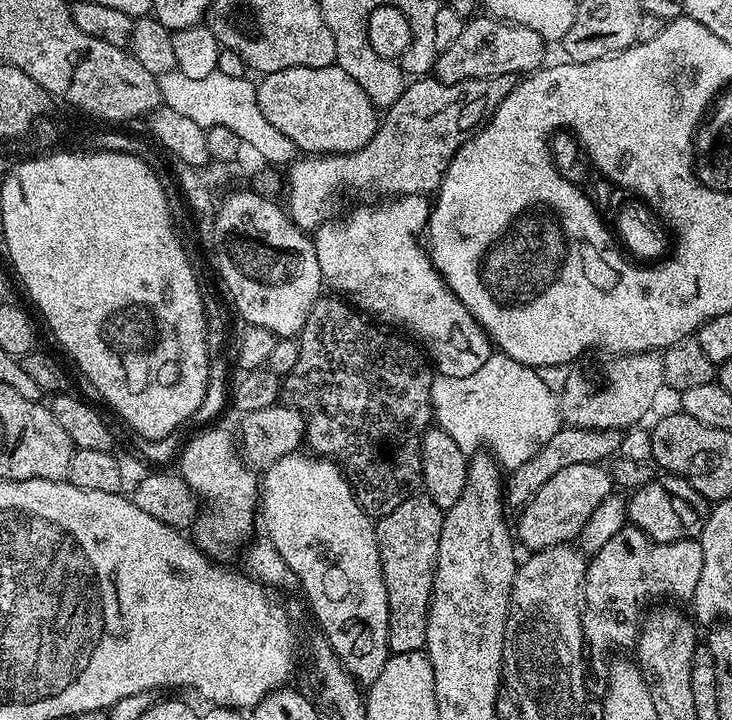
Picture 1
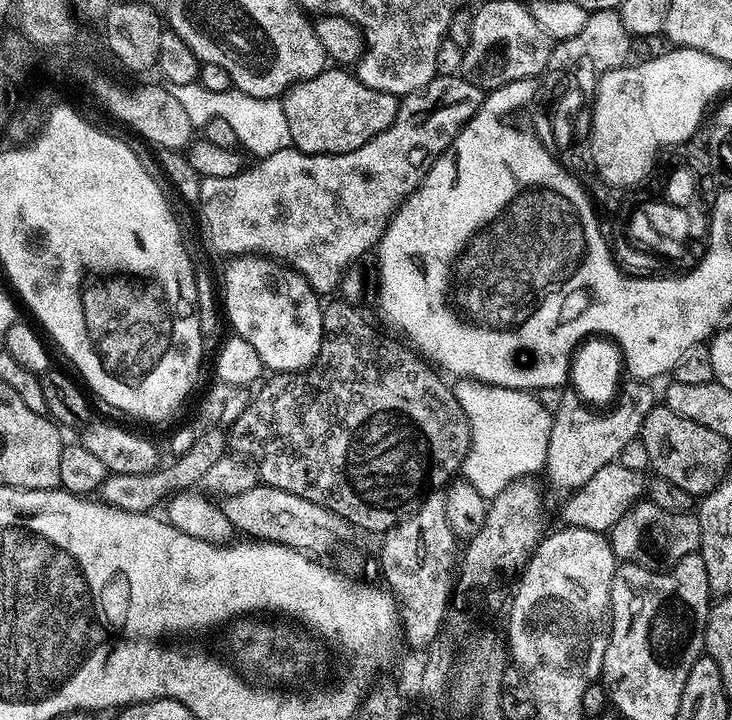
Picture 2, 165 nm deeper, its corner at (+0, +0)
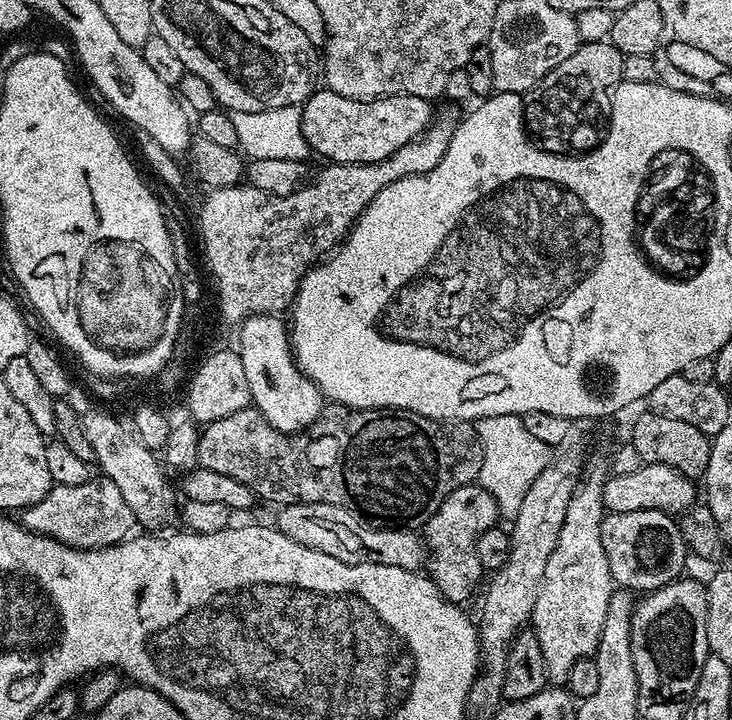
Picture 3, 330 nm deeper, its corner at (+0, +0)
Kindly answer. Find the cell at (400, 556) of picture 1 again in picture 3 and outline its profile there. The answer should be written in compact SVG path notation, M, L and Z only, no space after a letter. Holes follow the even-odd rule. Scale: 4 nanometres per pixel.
M473 482L451 492L446 502L438 506L436 513L424 525L422 539L430 557L426 564L427 571L436 589L451 604L463 605L463 600L475 594L482 569L480 559L476 557L473 545L469 542L476 541L486 530L497 527L500 519L500 508L494 498L479 483ZM464 540L468 540L468 544Z

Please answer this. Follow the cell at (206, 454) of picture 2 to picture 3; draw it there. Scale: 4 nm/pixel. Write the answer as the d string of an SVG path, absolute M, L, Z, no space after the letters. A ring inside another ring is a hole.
M105 476L93 477L81 486L53 485L46 498L25 509L22 516L27 530L85 550L119 544L131 535L137 525L136 515L127 505L122 490Z

